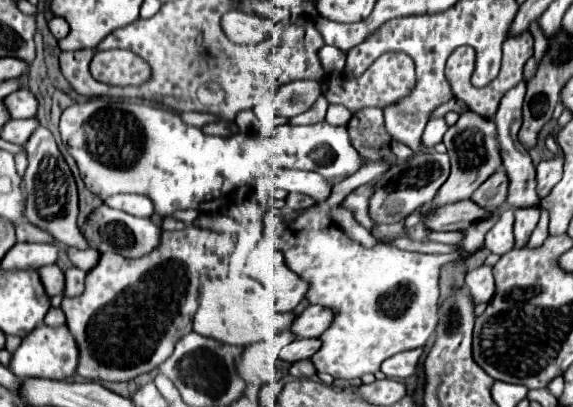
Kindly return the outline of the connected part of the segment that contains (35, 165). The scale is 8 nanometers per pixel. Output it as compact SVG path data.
M39 126L31 138L25 144L27 150L27 158L29 158L29 168L25 172L23 184L25 184L25 194L27 194L27 208L25 208L25 218L47 230L57 242L65 244L65 246L73 246L79 250L87 248L87 242L83 238L83 234L79 232L77 226L77 186L75 186L75 178L67 166L67 162L63 160L57 142L53 138L53 134Z

